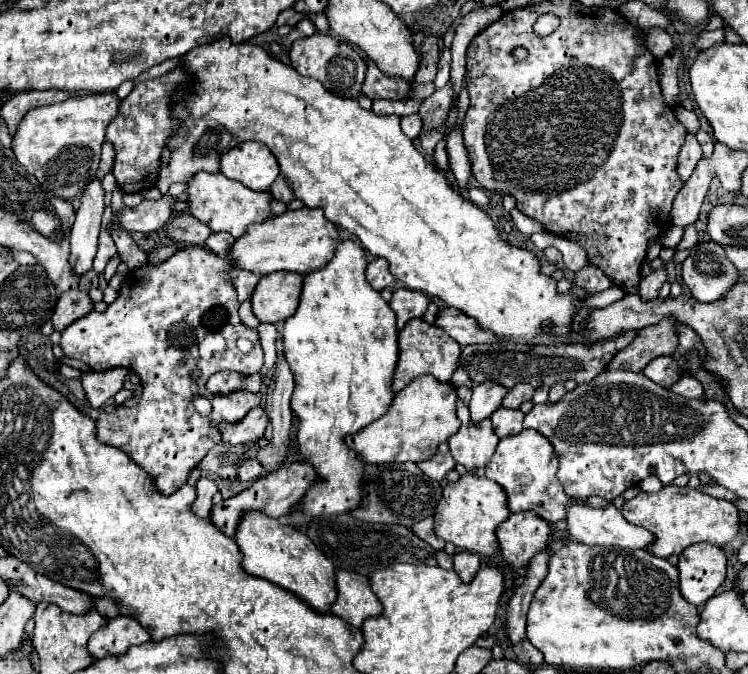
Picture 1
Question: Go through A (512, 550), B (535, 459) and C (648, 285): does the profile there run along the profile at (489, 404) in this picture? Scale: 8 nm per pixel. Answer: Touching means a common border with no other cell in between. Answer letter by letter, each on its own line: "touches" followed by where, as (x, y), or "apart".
A: apart
B: apart
C: apart

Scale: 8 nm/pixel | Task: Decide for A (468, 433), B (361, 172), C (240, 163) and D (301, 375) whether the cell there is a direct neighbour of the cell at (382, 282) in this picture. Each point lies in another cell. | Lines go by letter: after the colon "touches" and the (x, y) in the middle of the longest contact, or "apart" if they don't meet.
A: apart
B: touches (388, 266)
C: apart
D: touches (368, 281)

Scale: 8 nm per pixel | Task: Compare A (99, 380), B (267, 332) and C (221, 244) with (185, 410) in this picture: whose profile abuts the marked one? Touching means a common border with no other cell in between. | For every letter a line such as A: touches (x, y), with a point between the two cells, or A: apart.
A: touches (111, 368)
B: touches (262, 349)
C: touches (221, 257)

